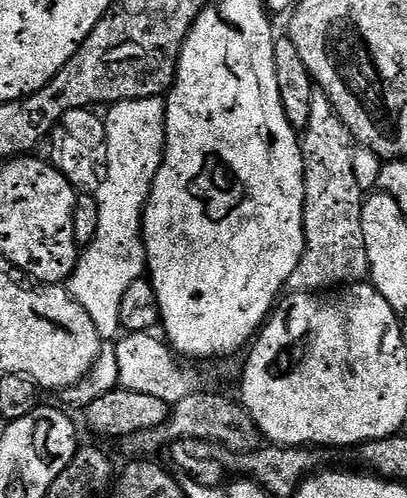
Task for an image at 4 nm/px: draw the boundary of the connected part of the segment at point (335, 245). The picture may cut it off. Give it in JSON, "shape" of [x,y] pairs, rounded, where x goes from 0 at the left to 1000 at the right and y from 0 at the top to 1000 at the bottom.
{"shape":[[[794,189],[767,195],[762,233],[742,259],[747,319],[747,500],[703,572],[710,588],[794,586],[892,564],[904,520],[885,476],[889,388],[870,365],[870,283]]]}

